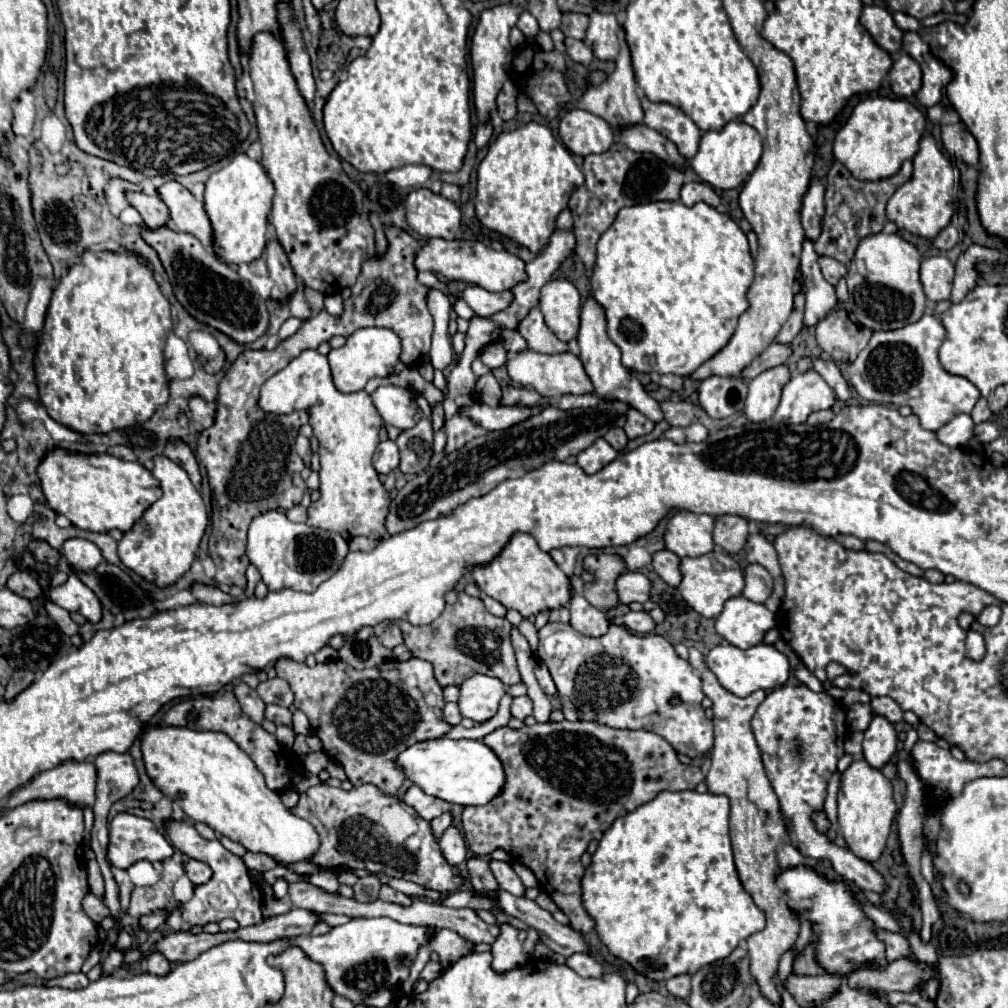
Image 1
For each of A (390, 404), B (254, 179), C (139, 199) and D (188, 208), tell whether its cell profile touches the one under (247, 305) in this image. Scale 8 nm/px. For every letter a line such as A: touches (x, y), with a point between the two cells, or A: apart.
A: apart
B: touches (220, 259)
C: touches (156, 227)
D: touches (190, 234)

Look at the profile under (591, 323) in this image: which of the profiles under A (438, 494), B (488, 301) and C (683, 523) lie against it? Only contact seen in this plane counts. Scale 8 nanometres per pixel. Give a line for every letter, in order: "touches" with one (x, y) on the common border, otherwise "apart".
A: touches (620, 400)
B: apart
C: apart

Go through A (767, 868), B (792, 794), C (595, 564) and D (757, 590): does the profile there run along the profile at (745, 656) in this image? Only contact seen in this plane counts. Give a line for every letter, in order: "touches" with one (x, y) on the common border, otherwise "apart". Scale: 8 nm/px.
A: touches (722, 685)
B: touches (775, 688)
C: apart
D: apart

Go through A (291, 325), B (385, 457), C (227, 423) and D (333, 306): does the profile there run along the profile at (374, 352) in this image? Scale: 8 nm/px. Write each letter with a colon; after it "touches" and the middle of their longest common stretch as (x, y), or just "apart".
A: apart
B: apart
C: touches (382, 327)
D: apart

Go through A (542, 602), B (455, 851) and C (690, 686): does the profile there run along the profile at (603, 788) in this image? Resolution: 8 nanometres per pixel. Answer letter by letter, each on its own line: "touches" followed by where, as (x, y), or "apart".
A: apart
B: touches (465, 841)
C: touches (633, 729)

